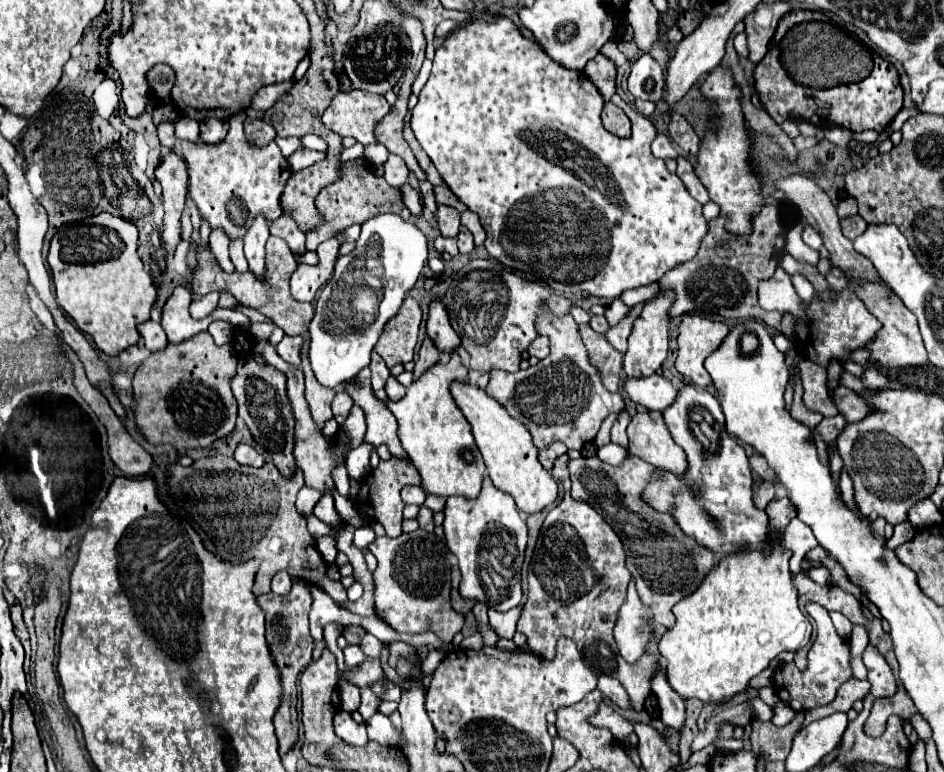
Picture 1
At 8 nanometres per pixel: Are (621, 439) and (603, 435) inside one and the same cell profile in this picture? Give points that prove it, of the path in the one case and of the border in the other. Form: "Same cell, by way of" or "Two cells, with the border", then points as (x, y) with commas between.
Two cells, with the border (611, 442), (610, 432), (613, 428), (613, 423), (617, 421), (617, 417), (619, 417), (619, 412)

